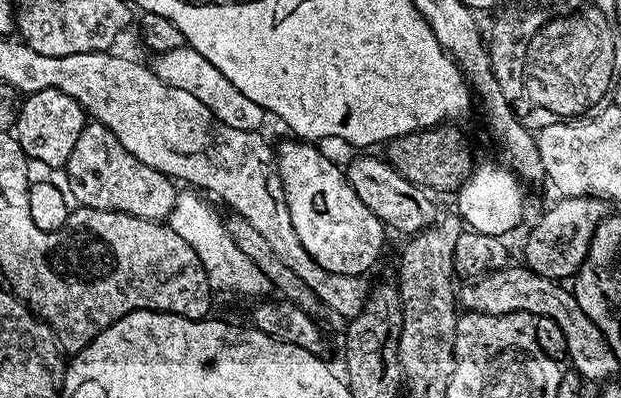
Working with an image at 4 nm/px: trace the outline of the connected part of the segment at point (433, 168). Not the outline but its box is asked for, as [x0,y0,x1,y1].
[383,124,475,194]

